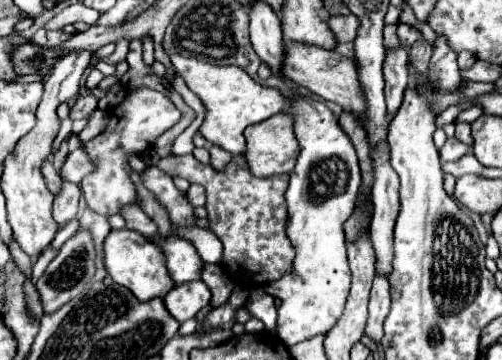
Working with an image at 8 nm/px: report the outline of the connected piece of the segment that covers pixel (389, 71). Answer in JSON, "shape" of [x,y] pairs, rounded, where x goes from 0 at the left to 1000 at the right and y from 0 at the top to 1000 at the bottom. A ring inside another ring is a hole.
{"shape":[[[803,128],[787,139],[771,139],[767,150],[763,211],[767,211],[767,278],[771,278],[775,317],[787,317],[803,283],[803,256],[815,233],[811,167],[815,167],[815,150]]]}

